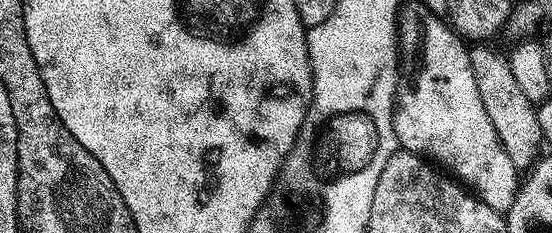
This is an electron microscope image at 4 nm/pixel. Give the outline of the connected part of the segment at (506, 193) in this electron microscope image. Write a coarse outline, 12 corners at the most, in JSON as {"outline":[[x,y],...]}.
{"outline":[[417,25],[397,144],[508,214],[519,188],[487,119],[470,46]]}

